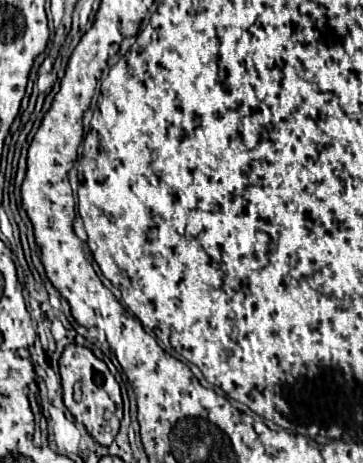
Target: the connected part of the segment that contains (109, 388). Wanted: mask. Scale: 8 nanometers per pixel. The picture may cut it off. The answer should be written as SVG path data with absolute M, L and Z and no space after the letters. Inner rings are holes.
M68 345L60 357L59 372L63 391L63 402L78 423L104 447L112 445L120 429L120 385L114 375L108 371L106 363L100 361L88 347Z

